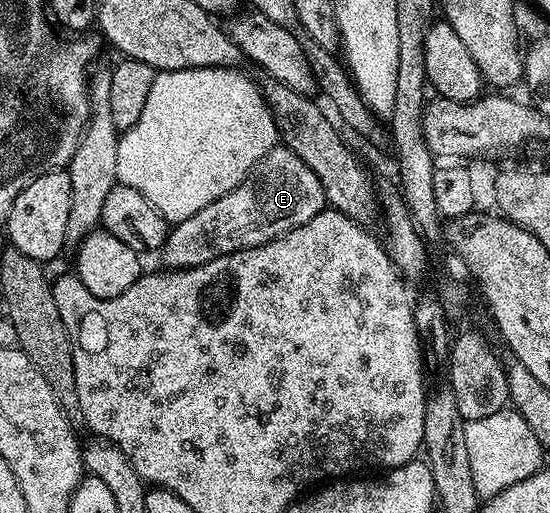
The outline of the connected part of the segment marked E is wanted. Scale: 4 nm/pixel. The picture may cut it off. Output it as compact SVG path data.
M276 146L254 168L245 182L224 198L198 210L191 218L177 221L160 252L167 269L195 268L216 257L254 249L290 229L310 221L325 209L326 195L308 165L285 146Z

